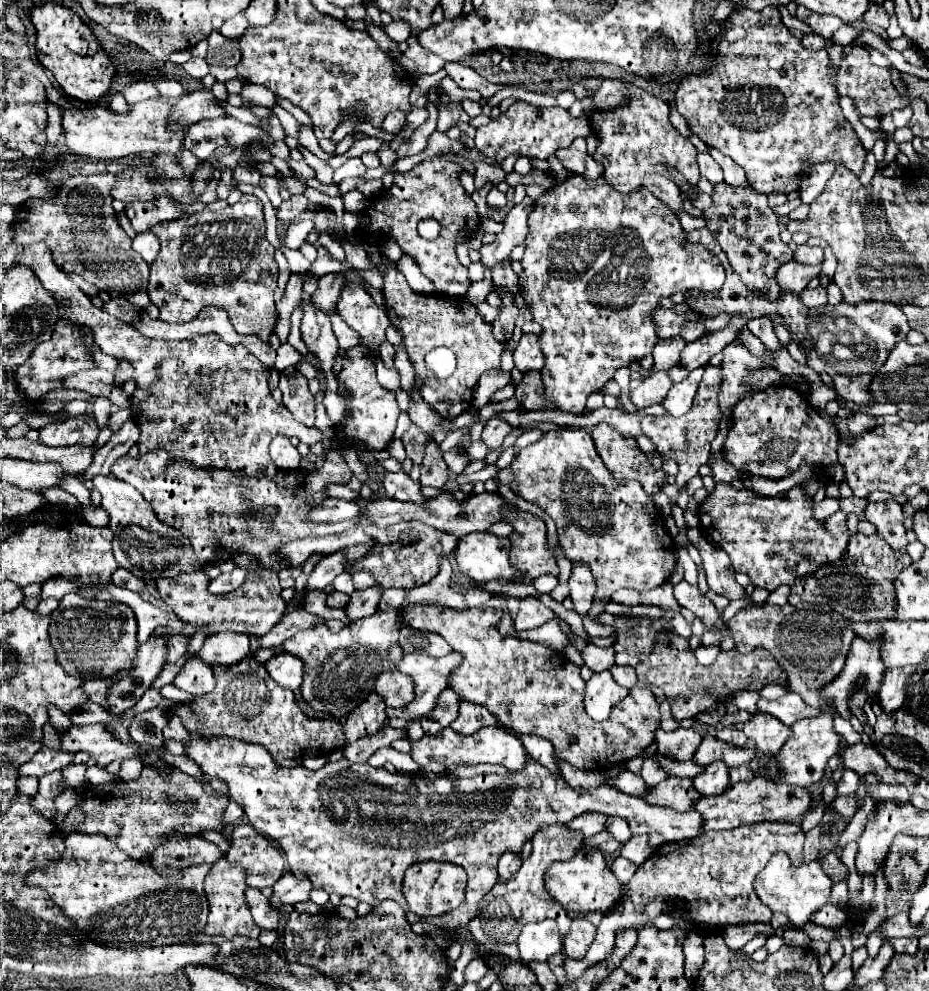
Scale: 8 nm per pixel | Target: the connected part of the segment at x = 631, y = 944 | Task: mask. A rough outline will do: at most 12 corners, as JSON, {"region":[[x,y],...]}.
{"region":[[623,930],[617,934],[615,948],[605,960],[615,968],[635,948],[637,932]]}

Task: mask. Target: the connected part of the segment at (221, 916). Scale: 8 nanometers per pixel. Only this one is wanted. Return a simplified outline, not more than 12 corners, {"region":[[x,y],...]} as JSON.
{"region":[[225,856],[205,878],[207,936],[257,938],[245,870]]}

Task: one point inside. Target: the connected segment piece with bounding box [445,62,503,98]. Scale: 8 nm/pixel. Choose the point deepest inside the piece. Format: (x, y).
(465, 77)

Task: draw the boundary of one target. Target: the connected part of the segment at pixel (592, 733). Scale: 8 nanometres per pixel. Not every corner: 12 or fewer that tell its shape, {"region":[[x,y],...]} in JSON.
{"region":[[413,606],[463,664],[449,686],[579,770],[643,752],[659,728],[635,686],[611,720],[579,666],[501,636],[501,610]]}

